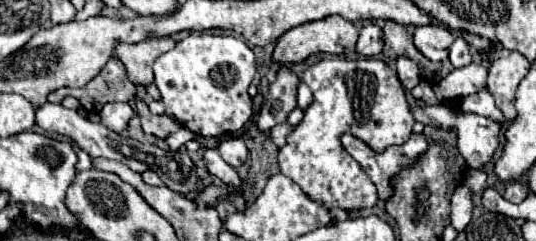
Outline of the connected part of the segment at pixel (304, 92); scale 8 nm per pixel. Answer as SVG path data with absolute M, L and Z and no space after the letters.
M299 84L299 94L297 94L297 106L301 108L301 110L305 110L309 104L313 102L313 94L311 94L311 90L307 88L307 84Z

